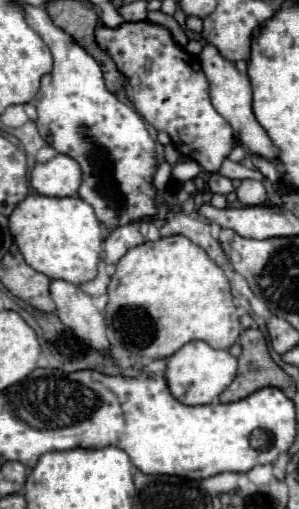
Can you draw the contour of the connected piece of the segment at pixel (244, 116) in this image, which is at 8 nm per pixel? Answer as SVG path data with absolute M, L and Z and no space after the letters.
M206 44L200 52L200 64L202 70L210 82L210 100L212 106L218 110L220 116L224 116L228 120L228 124L234 128L236 136L240 138L240 142L244 144L244 148L248 148L254 154L260 154L268 160L274 160L278 156L276 146L272 144L272 140L268 138L266 130L258 124L254 112L252 112L252 88L250 88L250 80L246 74L240 74L238 68L234 66L234 62L226 60L218 48L214 44Z

